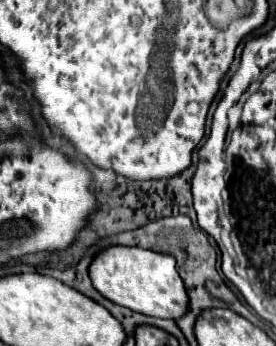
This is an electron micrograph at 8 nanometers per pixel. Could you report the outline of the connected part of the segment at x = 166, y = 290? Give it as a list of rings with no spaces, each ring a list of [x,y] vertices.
[[[110,247],[94,259],[90,265],[90,277],[94,287],[106,299],[142,315],[176,321],[190,309],[190,299],[172,255],[154,253],[140,247]]]

